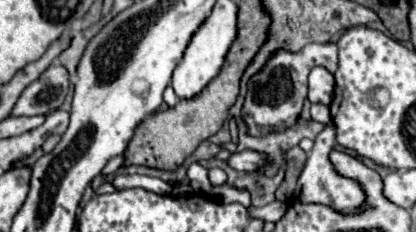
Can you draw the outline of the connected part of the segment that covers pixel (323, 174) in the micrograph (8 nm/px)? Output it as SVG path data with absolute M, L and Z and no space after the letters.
M326 124L324 132L318 134L316 142L314 142L314 150L308 156L308 162L298 178L298 186L294 190L294 198L300 200L302 204L322 204L328 206L340 214L358 214L364 210L364 202L366 202L366 194L360 188L360 184L352 178L346 178L342 174L336 172L336 168L332 166L328 154L334 148L334 140L336 140L336 130L332 124Z

